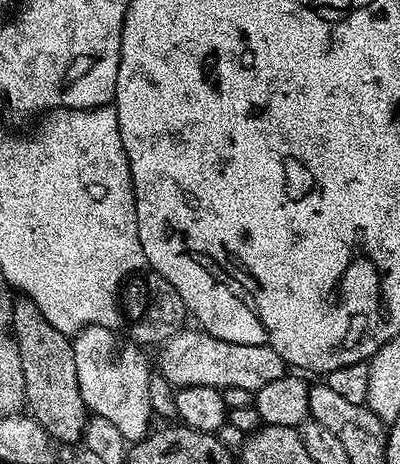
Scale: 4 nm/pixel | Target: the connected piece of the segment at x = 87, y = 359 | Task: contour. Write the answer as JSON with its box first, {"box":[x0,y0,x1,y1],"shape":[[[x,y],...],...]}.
{"box":[73,327,152,441],"shape":[[[85,327],[73,336],[76,381],[80,381],[80,397],[84,397],[84,405],[90,415],[99,415],[107,421],[112,421],[112,425],[116,425],[116,429],[120,429],[120,433],[128,441],[145,439],[152,427],[152,412],[148,401],[148,381],[152,368],[146,364],[141,346],[129,345],[130,347],[122,347],[118,351],[114,334],[115,332],[108,327]]]}

